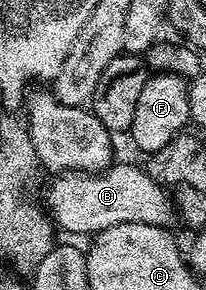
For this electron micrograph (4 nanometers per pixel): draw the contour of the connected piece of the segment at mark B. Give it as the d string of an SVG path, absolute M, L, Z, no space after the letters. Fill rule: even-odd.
M119 162L112 163L111 167L106 168L103 172L60 172L54 177L55 180L51 185L46 185L45 188L45 208L49 213L56 229L63 232L76 232L77 234L85 234L90 237L101 230L109 230L109 226L121 226L125 222L141 222L145 226L157 226L158 228L170 229L171 223L176 223L177 209L173 203L172 197L169 195L168 189L164 185L158 184L157 181L148 174L146 167L135 164L119 164Z

